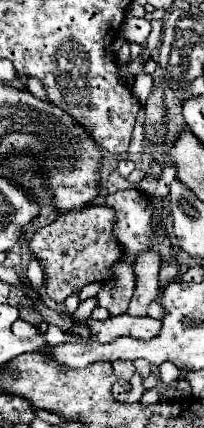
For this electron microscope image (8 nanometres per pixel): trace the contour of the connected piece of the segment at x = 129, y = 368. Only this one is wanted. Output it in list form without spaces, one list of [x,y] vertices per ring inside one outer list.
[[[114,361],[112,365],[114,365],[114,373],[118,373],[120,379],[124,379],[124,381],[130,381],[130,377],[136,371],[134,365],[132,365],[132,361]]]

